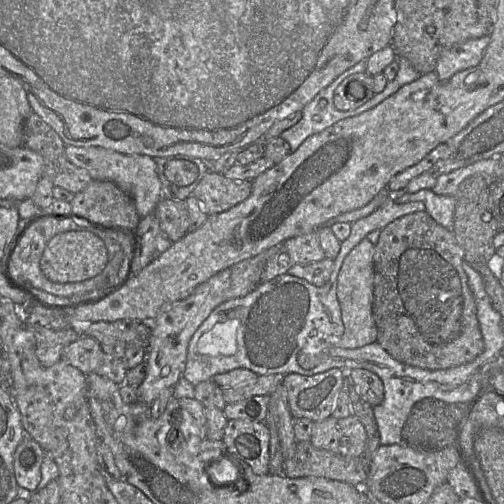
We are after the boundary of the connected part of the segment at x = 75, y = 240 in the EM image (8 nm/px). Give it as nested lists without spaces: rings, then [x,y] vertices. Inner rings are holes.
[[[69,231],[59,233],[49,240],[40,259],[40,269],[52,282],[73,283],[97,276],[107,262],[108,250],[97,235],[88,231]]]

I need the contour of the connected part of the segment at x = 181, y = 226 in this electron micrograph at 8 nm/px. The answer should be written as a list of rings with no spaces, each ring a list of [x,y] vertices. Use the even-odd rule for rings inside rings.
[[[162,198],[154,211],[164,235],[172,242],[190,231],[189,213],[185,201]]]

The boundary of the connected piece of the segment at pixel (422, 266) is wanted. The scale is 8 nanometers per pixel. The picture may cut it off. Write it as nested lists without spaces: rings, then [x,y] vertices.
[[[414,212],[404,215],[390,222],[380,231],[380,236],[374,245],[374,281],[372,314],[377,329],[376,342],[382,346],[395,360],[414,367],[426,370],[442,370],[459,366],[473,361],[484,349],[484,342],[477,320],[476,304],[474,296],[468,285],[468,278],[462,268],[463,251],[458,244],[452,230],[439,225],[427,212]]]

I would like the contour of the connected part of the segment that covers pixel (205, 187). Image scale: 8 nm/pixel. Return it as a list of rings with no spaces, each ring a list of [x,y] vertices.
[[[206,172],[193,190],[192,195],[210,214],[226,211],[250,196],[252,181],[235,181],[223,173]]]

